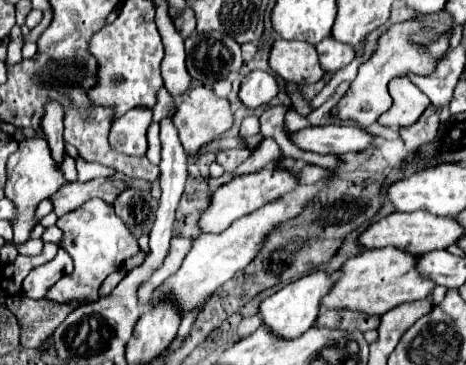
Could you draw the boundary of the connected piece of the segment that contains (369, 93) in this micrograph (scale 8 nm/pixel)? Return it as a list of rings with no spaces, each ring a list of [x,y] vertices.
[[[406,22],[406,24],[392,26],[386,34],[382,34],[382,38],[378,40],[376,52],[372,54],[372,58],[366,64],[360,66],[356,80],[350,84],[350,90],[346,92],[346,96],[340,100],[340,104],[336,108],[338,120],[356,120],[364,126],[374,124],[380,118],[380,114],[384,114],[392,106],[392,98],[388,94],[388,82],[392,78],[404,76],[408,72],[430,74],[434,70],[440,56],[448,50],[448,34],[444,34],[440,40],[436,40],[432,44],[412,44],[408,40],[408,36],[416,34],[418,30],[420,30],[418,22]]]

